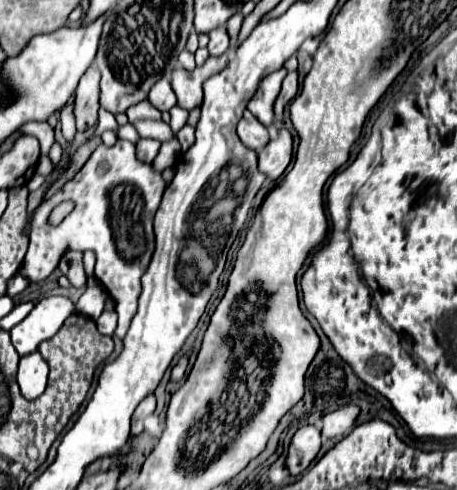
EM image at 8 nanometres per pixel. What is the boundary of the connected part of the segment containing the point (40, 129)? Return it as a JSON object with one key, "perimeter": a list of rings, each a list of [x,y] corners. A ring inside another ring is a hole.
{"perimeter":[[[28,122],[20,128],[20,132],[36,136],[40,140],[40,146],[42,146],[42,156],[48,156],[48,150],[54,142],[54,128],[48,122]]]}

